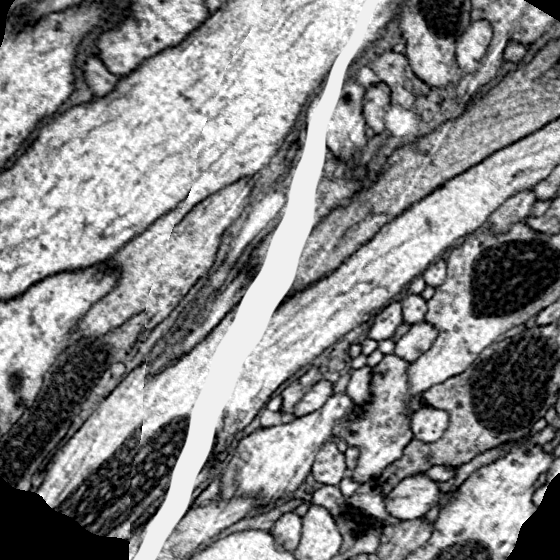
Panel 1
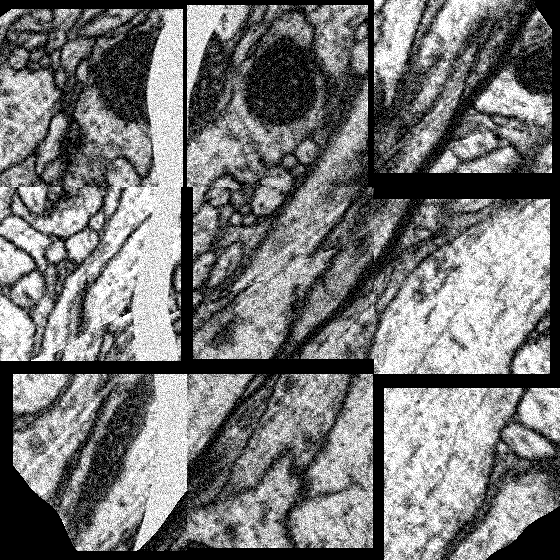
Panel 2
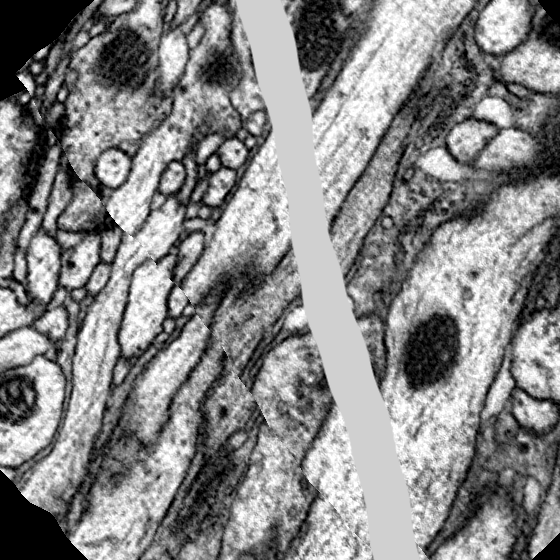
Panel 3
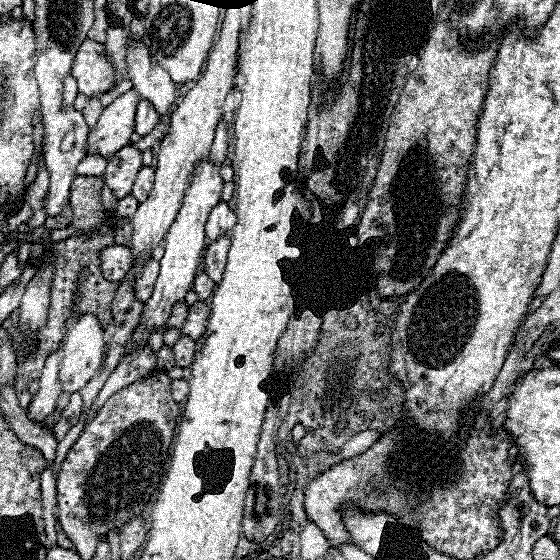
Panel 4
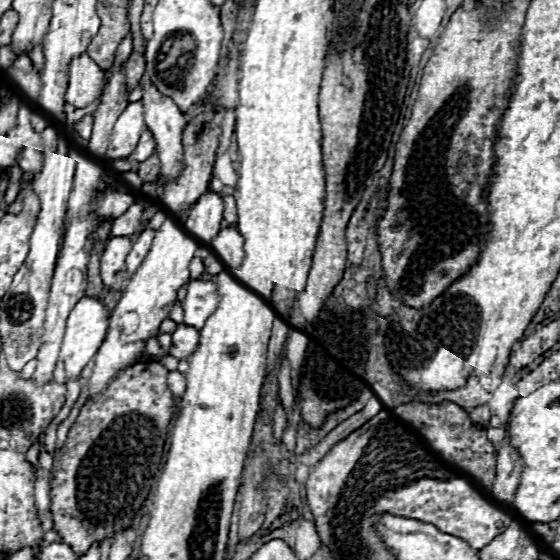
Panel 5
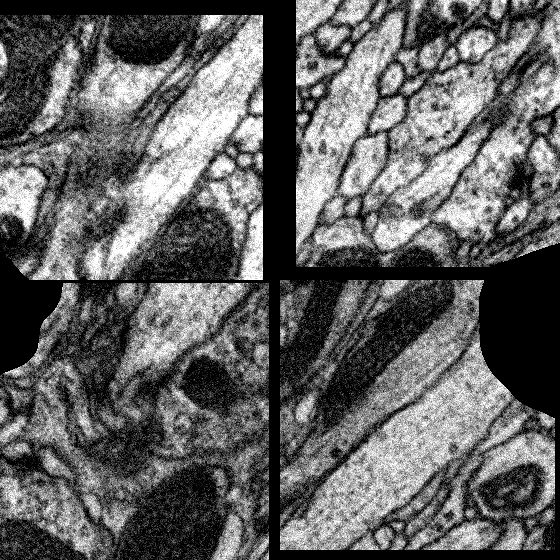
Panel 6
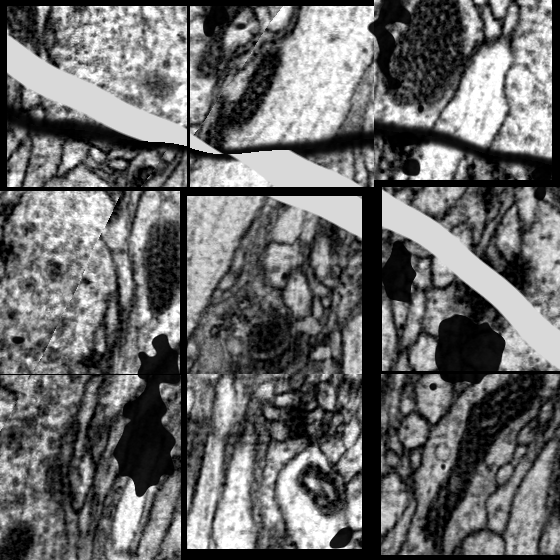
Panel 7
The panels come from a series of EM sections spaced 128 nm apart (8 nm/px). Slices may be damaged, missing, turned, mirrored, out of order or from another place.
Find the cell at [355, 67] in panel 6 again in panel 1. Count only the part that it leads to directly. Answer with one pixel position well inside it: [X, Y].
[276, 461]

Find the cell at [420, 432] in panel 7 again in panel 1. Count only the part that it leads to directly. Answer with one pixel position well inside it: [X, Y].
[287, 531]

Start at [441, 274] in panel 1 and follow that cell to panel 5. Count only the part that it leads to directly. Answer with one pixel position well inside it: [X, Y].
[175, 383]

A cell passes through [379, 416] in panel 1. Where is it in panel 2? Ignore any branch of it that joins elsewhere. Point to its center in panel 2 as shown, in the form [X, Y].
[70, 216]

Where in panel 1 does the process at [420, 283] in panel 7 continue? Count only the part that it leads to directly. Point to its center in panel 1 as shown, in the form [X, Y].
[429, 424]

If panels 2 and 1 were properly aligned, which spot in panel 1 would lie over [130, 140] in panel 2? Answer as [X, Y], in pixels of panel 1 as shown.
[458, 401]

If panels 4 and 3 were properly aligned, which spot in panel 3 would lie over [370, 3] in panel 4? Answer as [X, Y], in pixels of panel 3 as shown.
[146, 553]

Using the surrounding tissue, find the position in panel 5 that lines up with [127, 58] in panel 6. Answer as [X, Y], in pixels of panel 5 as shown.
[320, 401]

